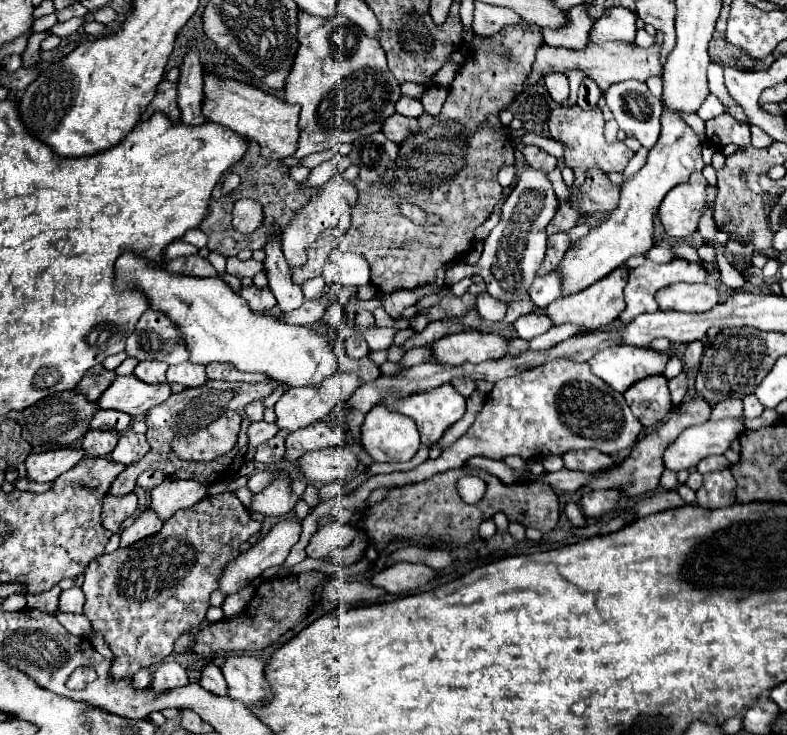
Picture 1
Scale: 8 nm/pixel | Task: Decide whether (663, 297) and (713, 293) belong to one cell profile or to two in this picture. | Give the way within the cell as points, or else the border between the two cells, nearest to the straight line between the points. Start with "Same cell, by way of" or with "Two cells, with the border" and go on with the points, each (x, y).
Same cell, by way of (688, 291)

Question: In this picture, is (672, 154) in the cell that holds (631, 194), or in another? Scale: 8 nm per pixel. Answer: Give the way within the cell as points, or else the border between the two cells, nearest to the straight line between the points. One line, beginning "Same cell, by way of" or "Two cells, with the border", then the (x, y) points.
Same cell, by way of (637, 189), (672, 168)

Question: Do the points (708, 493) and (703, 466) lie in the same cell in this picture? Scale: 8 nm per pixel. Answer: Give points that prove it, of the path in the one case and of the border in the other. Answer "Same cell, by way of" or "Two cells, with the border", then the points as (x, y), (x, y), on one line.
Two cells, with the border (703, 476), (714, 471), (721, 471), (730, 468)

